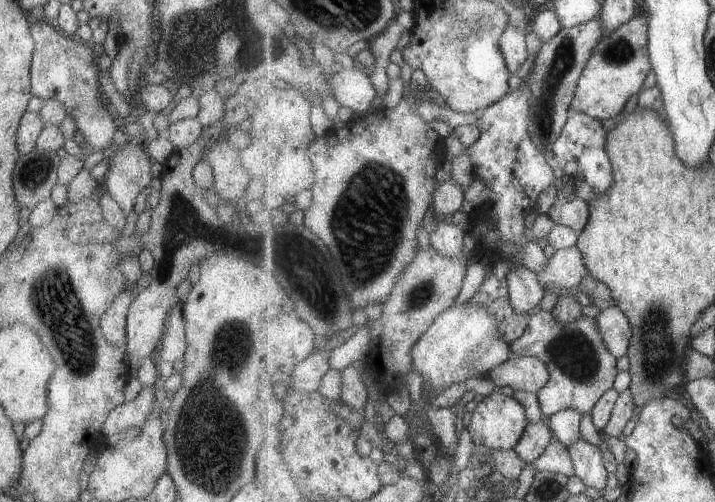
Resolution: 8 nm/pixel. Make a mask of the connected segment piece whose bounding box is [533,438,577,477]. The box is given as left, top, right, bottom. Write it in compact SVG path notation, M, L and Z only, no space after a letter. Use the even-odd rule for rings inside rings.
M558 438L536 462L533 462L533 466L536 474L542 471L562 473L569 477L577 474L575 460L569 446Z

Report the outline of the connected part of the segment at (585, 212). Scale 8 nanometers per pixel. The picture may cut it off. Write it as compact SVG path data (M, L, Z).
M567 196L556 200L550 211L551 218L558 225L566 225L582 233L591 219L591 204L580 197Z

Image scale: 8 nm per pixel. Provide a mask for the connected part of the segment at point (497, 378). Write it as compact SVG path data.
M514 355L513 358L492 369L490 376L498 387L511 386L515 391L538 394L551 381L551 367L542 358Z

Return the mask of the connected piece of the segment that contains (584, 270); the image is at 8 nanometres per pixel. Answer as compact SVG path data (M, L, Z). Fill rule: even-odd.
M576 245L572 248L557 251L548 266L538 273L538 277L546 285L558 285L574 289L588 276L590 269L584 258L583 250Z

